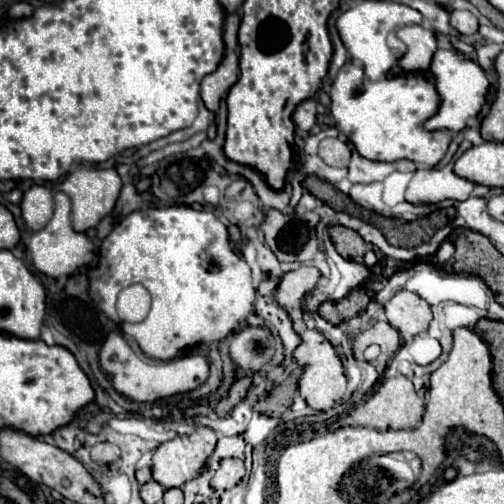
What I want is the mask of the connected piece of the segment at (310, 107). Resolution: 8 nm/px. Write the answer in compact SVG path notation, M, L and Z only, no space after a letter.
M304 100L296 106L294 114L292 114L292 122L298 130L302 132L310 132L310 128L316 122L316 100Z

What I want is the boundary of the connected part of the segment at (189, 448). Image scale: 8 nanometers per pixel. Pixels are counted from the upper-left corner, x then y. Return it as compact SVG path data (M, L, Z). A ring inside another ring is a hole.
M196 426L194 432L190 434L180 434L168 442L162 442L152 456L150 468L152 468L152 478L162 484L164 488L180 488L186 480L192 480L200 470L204 468L204 462L208 460L208 454L212 454L216 446L216 432L206 428L206 426Z

